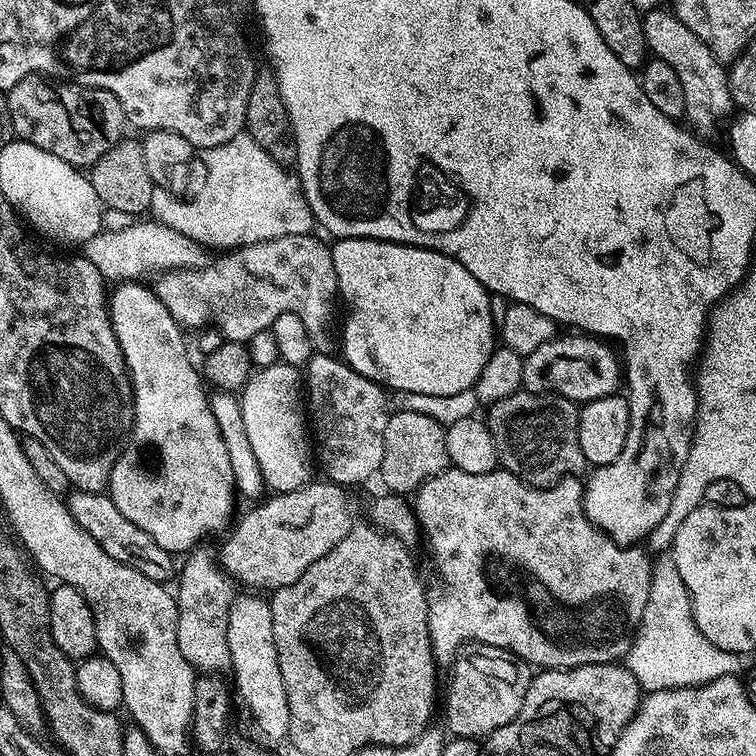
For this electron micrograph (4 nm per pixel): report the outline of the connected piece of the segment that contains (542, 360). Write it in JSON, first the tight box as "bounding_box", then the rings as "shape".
{"bounding_box":[524,334,622,402],"shape":[[[557,334],[542,342],[538,350],[524,357],[524,388],[537,394],[564,396],[568,400],[587,402],[617,395],[622,384],[622,360],[607,348],[603,339],[591,334]]]}

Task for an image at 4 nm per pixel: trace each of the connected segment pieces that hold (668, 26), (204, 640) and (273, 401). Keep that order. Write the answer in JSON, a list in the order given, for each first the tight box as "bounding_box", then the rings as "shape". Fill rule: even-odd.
[{"bounding_box":[643,8,734,130],"shape":[[[652,8],[643,13],[648,51],[655,59],[670,62],[674,74],[678,74],[678,82],[682,82],[682,94],[686,94],[684,116],[687,123],[696,130],[712,128],[734,108],[732,88],[728,85],[729,69],[725,61],[719,60],[710,46],[706,46],[706,42],[702,42],[702,38],[698,38],[690,26],[686,26],[686,22],[679,20],[675,11],[665,8]]]},{"bounding_box":[174,546,238,674],"shape":[[[197,546],[187,553],[178,572],[180,589],[174,592],[178,610],[178,650],[182,650],[182,658],[186,658],[186,662],[190,662],[197,673],[224,674],[232,666],[228,619],[230,606],[238,595],[238,584],[224,571],[217,553],[204,547],[208,546]]]},{"bounding_box":[239,362,314,493],"shape":[[[283,362],[261,368],[244,385],[239,397],[250,450],[254,450],[258,466],[262,466],[265,485],[278,493],[293,492],[309,483],[311,476],[308,475],[312,468],[314,472],[314,460],[310,455],[310,428],[306,423],[301,369]]]}]

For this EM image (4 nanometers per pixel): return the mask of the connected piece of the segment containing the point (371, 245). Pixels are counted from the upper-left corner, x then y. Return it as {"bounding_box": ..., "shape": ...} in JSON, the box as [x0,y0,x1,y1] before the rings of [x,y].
{"bounding_box":[331,236,498,396],"shape":[[[363,236],[340,238],[335,243],[331,245],[331,249],[336,275],[336,291],[343,307],[344,304],[348,307],[348,313],[344,316],[344,353],[342,353],[344,363],[349,364],[358,374],[379,381],[385,389],[396,394],[413,392],[414,394],[446,396],[475,389],[476,379],[482,374],[482,366],[490,362],[490,354],[498,347],[498,328],[494,320],[492,324],[493,297],[488,289],[482,286],[482,282],[478,282],[478,278],[474,278],[474,274],[470,274],[470,270],[466,270],[462,262],[441,252],[435,252],[433,248],[417,248],[415,244],[395,244],[392,240],[365,240]]]}

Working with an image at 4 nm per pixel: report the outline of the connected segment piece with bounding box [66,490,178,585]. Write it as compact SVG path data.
M76 490L67 497L66 503L72 517L88 531L94 542L98 542L98 546L102 546L102 550L106 550L106 554L110 554L110 558L129 564L134 570L146 574L146 578L159 584L167 585L171 576L173 579L178 568L177 561L176 564L172 561L175 560L173 553L158 546L158 542L154 542L154 538L150 538L146 530L134 526L134 522L130 522L130 518L126 518L126 514L122 514L122 510L114 506L111 496L104 492Z

